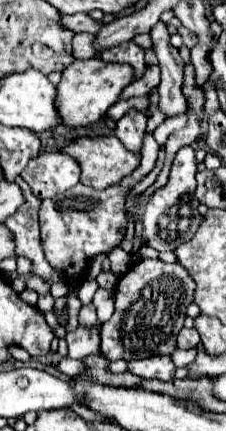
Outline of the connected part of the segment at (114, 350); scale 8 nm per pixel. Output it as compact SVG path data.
M139 260L115 286L115 312L111 320L101 326L101 352L111 360L139 360L155 354L173 354L193 294L195 282L183 266L165 264L161 260Z

